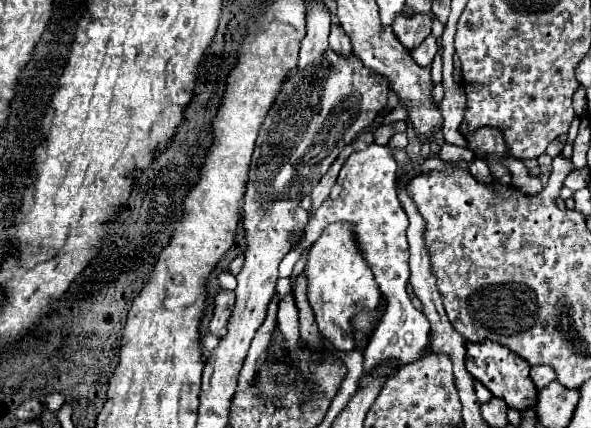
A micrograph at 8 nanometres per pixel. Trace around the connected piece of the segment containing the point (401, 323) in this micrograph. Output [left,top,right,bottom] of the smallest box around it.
[279,144,429,370]

